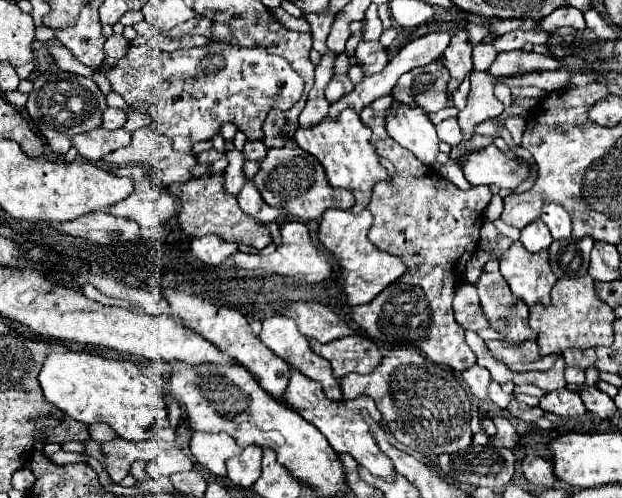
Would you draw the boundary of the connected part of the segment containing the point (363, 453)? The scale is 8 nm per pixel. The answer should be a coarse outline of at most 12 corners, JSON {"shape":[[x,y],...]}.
{"shape":[[292,368],[286,402],[372,476],[394,482],[368,410],[388,432],[372,398],[336,404],[318,382]]}

